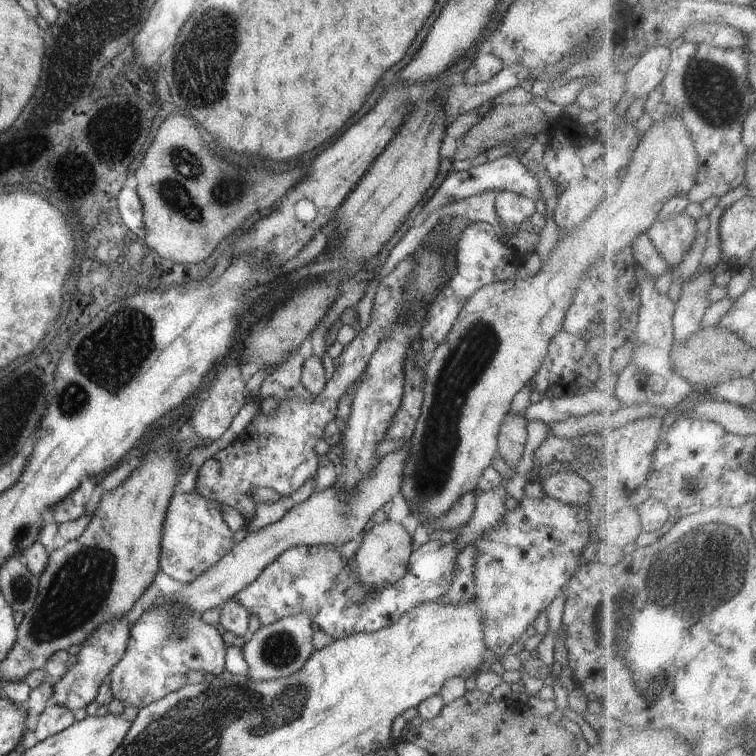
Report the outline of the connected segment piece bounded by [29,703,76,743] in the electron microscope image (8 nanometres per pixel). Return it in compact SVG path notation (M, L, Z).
M50 703L40 715L36 729L32 732L29 743L40 742L58 731L68 728L76 720L74 713L58 703Z

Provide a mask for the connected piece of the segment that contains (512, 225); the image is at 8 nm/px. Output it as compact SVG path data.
M498 191L495 198L495 211L502 223L510 230L520 230L520 225L535 210L535 202L514 191Z

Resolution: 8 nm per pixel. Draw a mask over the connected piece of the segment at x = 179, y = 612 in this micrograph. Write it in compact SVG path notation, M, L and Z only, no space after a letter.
M168 601L157 609L148 609L129 624L129 639L124 656L114 665L110 675L113 698L125 708L144 708L179 689L184 671L204 670L219 676L225 670L227 647L216 626L207 624L202 614Z

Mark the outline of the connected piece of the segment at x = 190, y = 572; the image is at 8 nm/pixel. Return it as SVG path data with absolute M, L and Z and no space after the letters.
M195 490L176 493L169 500L159 554L159 567L163 573L182 584L188 584L233 549L232 537L235 532L232 532L222 519L220 504L225 505L212 500L210 496L199 495Z

